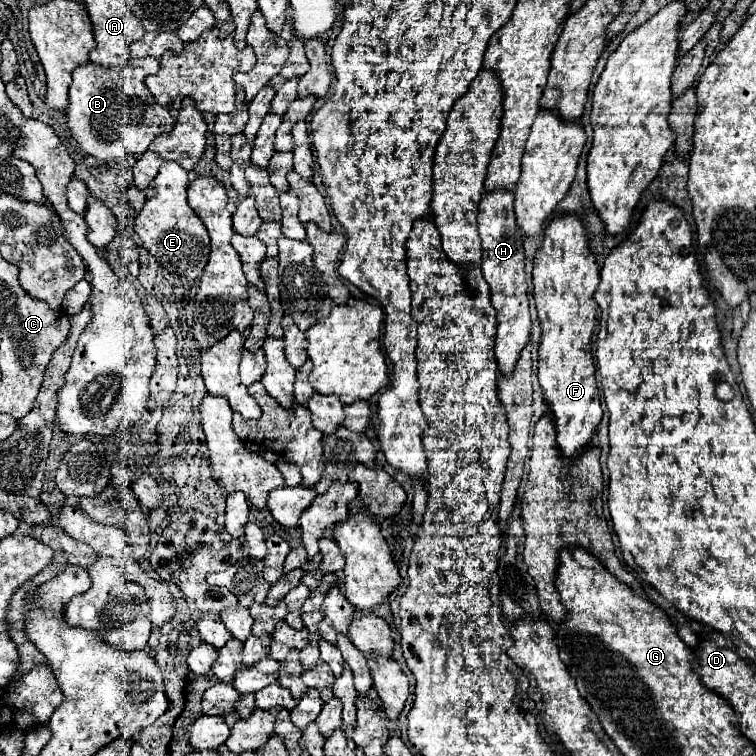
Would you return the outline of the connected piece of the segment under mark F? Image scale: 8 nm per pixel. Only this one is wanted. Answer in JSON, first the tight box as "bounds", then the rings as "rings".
{"bounds":[534,214,602,456],"rings":[[[574,214],[554,218],[546,230],[540,248],[534,254],[534,302],[542,326],[538,350],[538,378],[544,398],[554,414],[558,446],[564,456],[576,456],[596,434],[602,420],[600,392],[592,358],[592,334],[596,330],[600,308],[594,300],[600,282],[600,268],[588,246],[588,234]]]}

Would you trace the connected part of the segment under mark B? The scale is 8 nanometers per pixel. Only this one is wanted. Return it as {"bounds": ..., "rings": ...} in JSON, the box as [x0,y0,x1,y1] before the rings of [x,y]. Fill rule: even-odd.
{"bounds":[66,58,174,160],"rings":[[[132,58],[130,66],[126,70],[106,70],[102,66],[96,64],[88,64],[88,66],[80,66],[72,72],[72,78],[76,82],[72,82],[70,86],[70,106],[66,112],[68,118],[68,128],[74,136],[74,140],[78,142],[78,146],[98,158],[98,160],[126,160],[132,156],[140,156],[146,152],[146,148],[150,146],[150,142],[154,140],[154,136],[162,134],[162,132],[170,132],[174,128],[174,118],[170,116],[170,112],[166,108],[162,108],[160,104],[156,104],[156,100],[152,98],[152,94],[148,92],[144,78],[150,74],[156,74],[160,68],[160,62],[154,58]]]}

